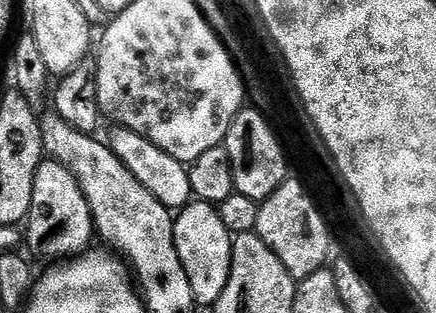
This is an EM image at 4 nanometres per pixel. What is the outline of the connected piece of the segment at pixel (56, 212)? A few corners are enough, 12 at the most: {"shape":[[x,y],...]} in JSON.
{"shape":[[55,160],[37,168],[24,240],[42,258],[81,255],[91,208]]}

